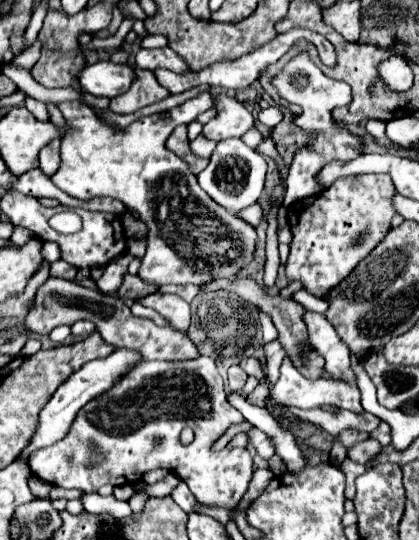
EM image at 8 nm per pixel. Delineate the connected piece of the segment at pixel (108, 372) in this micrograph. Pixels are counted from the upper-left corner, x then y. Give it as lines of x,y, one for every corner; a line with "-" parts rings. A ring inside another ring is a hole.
116,348
110,356
106,356
106,358
96,358
96,360
92,360
92,362
84,364
78,372
74,372
74,374
54,392
52,400
50,400
50,402
46,404
46,408
40,412
38,428
36,428
34,436
30,438
30,444
28,444
28,446
22,450
22,454
20,454
22,460
28,464
28,458
30,458
32,452
36,452
36,450
40,450
40,448
44,448
44,446
52,446
52,444
56,444
58,440
62,440
62,438
68,434
68,430
70,430
70,426
72,426
76,414
80,412
80,408
82,408
84,404
88,404
90,400
102,396
102,394
108,392
110,388
114,388
114,386
116,386
136,364
140,364
140,362
142,362
140,352
128,350
128,348

